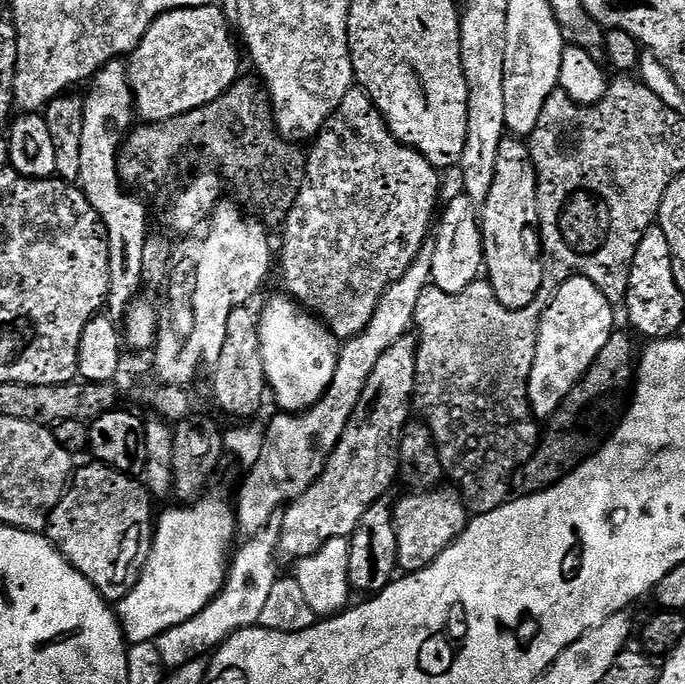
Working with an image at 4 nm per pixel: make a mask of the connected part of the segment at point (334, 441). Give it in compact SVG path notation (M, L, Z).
M425 242L406 274L391 284L386 294L382 294L374 310L374 318L370 318L370 326L366 326L366 330L362 330L362 334L354 339L343 341L336 358L334 378L324 391L324 397L305 412L276 414L269 422L268 429L263 429L264 445L258 462L253 468L247 469L248 477L240 488L240 497L234 500L236 523L245 537L255 535L269 521L274 510L297 500L322 474L334 446L338 446L338 438L342 438L342 430L346 430L346 422L350 422L358 406L358 398L362 398L370 370L374 370L378 358L382 358L382 354L386 354L386 350L390 350L390 346L413 327L418 297L424 288L432 284L435 249L435 243Z

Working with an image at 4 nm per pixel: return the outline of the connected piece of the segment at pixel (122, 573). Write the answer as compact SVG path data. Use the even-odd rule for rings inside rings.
M91 463L75 469L67 492L50 514L46 535L105 600L119 602L134 590L148 561L154 535L154 500L139 479L106 464Z

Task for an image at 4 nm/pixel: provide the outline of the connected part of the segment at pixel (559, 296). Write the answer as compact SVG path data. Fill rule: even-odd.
M584 276L571 277L553 295L540 318L537 354L529 378L529 406L537 418L551 418L586 370L602 354L617 327L614 305Z

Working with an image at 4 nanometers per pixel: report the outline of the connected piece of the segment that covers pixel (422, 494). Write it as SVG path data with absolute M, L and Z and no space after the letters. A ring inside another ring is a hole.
M444 487L420 490L395 501L392 525L396 535L396 562L401 573L417 572L433 564L467 528L470 513L463 498L455 487Z

